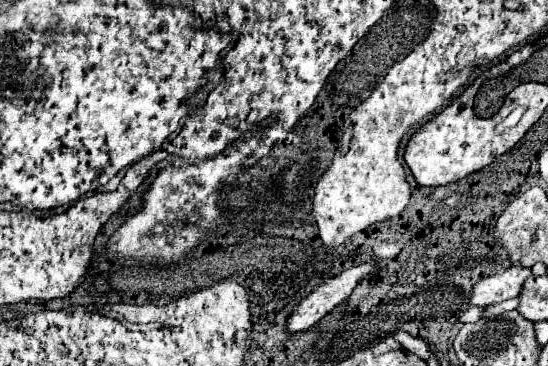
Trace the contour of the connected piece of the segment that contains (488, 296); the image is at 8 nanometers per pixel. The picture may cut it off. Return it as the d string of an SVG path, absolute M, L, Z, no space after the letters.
M509 266L507 270L497 272L495 276L479 280L469 296L471 306L489 306L509 298L519 296L519 288L531 276L529 268L523 266Z

